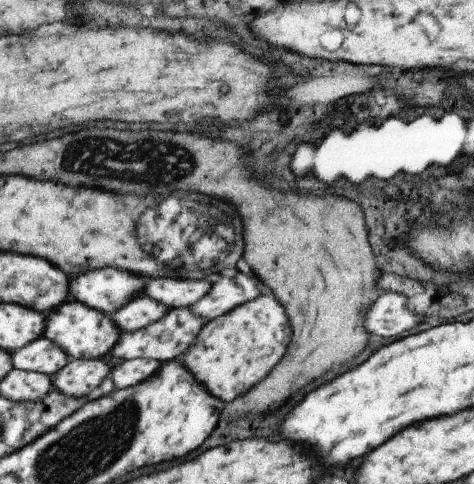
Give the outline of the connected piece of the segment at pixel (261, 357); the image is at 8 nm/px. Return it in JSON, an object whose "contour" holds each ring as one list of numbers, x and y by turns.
{"contour":[[272,294,261,295,204,324,182,355,182,364,208,392,229,403,270,374,286,354,290,334,292,330,282,304]]}

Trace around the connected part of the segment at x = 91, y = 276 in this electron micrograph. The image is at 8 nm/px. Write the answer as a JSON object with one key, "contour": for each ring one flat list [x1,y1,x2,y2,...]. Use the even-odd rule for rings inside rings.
{"contour":[[116,268,86,272,68,284,69,298,84,306,110,315,143,294,145,278]]}

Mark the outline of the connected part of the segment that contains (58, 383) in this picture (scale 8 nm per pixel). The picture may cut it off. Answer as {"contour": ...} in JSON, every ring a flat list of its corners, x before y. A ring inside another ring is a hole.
{"contour":[[100,358,71,359,62,370,50,375,50,380,52,388,60,394,70,398,86,397,88,392,100,386,111,370]]}

